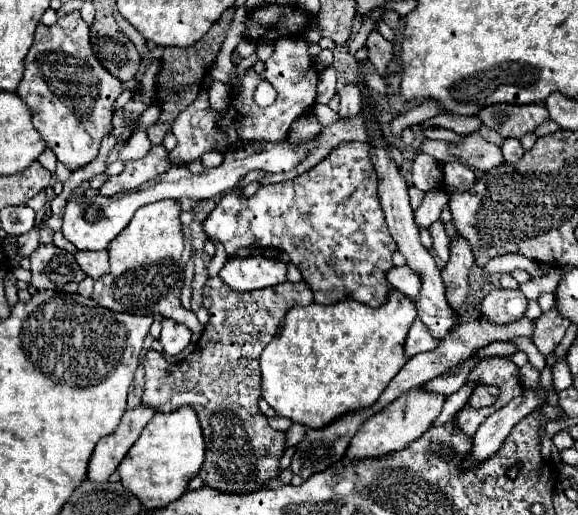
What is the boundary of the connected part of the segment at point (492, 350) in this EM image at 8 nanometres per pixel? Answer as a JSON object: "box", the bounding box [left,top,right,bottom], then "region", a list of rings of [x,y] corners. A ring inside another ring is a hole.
{"box":[471,342,517,358],"region":[[[491,342],[487,348],[479,350],[477,354],[473,354],[471,358],[491,358],[491,356],[511,356],[513,352],[517,352],[515,344],[511,342]]]}

